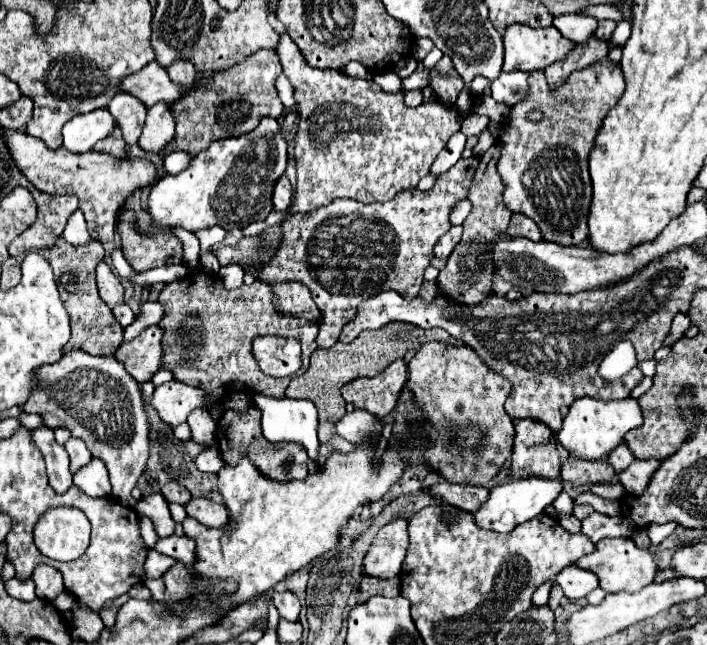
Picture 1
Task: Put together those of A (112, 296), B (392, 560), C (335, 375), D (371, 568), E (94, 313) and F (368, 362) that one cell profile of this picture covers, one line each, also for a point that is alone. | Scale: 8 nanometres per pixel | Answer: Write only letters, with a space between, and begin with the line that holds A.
A
B D
C F
E

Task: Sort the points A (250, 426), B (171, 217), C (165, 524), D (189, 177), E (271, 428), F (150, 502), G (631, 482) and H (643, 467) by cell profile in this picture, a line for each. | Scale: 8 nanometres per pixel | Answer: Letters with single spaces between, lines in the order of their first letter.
A
B D
C F
E
G H

